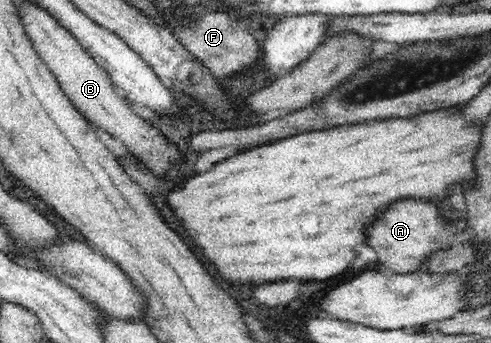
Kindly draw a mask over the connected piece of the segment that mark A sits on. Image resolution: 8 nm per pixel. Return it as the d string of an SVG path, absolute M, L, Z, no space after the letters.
M404 198L404 202L396 202L396 206L390 206L387 212L380 214L380 218L368 228L368 246L373 248L377 254L377 263L387 266L395 274L409 274L420 270L424 266L423 262L438 248L446 246L446 238L456 232L456 224L448 224L438 212L434 203L416 202L414 198Z

